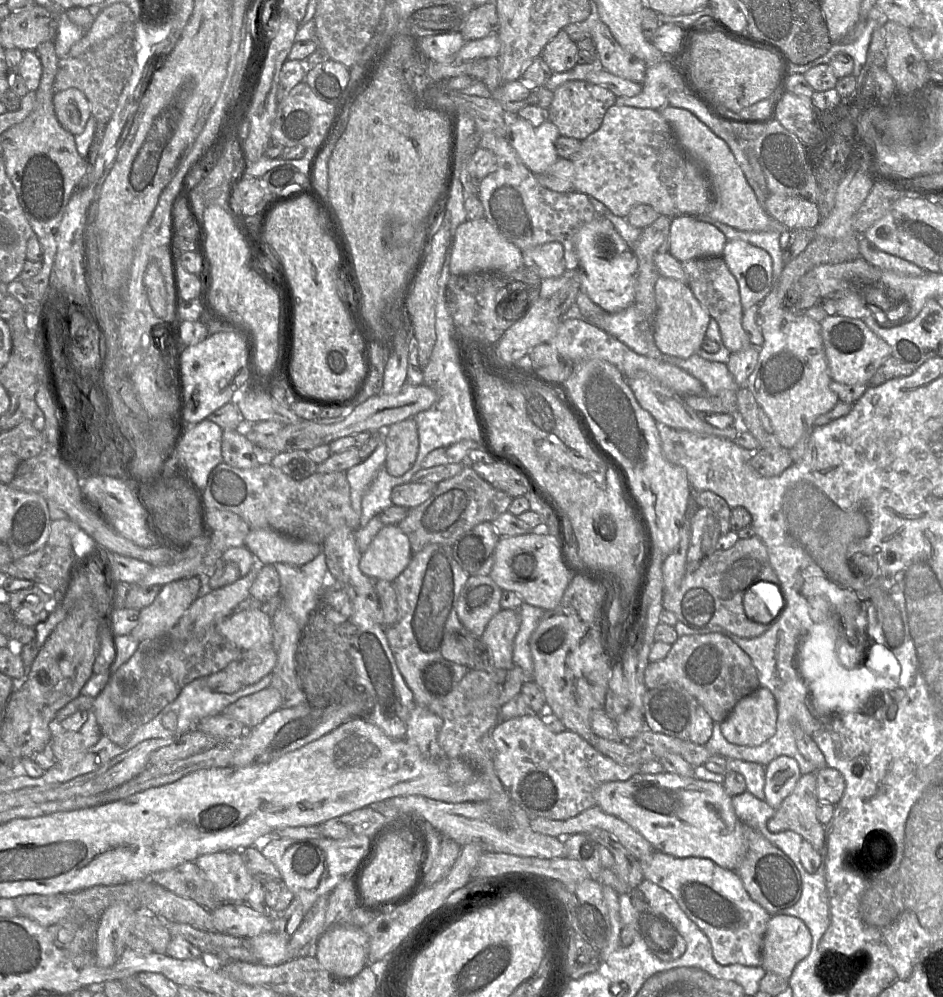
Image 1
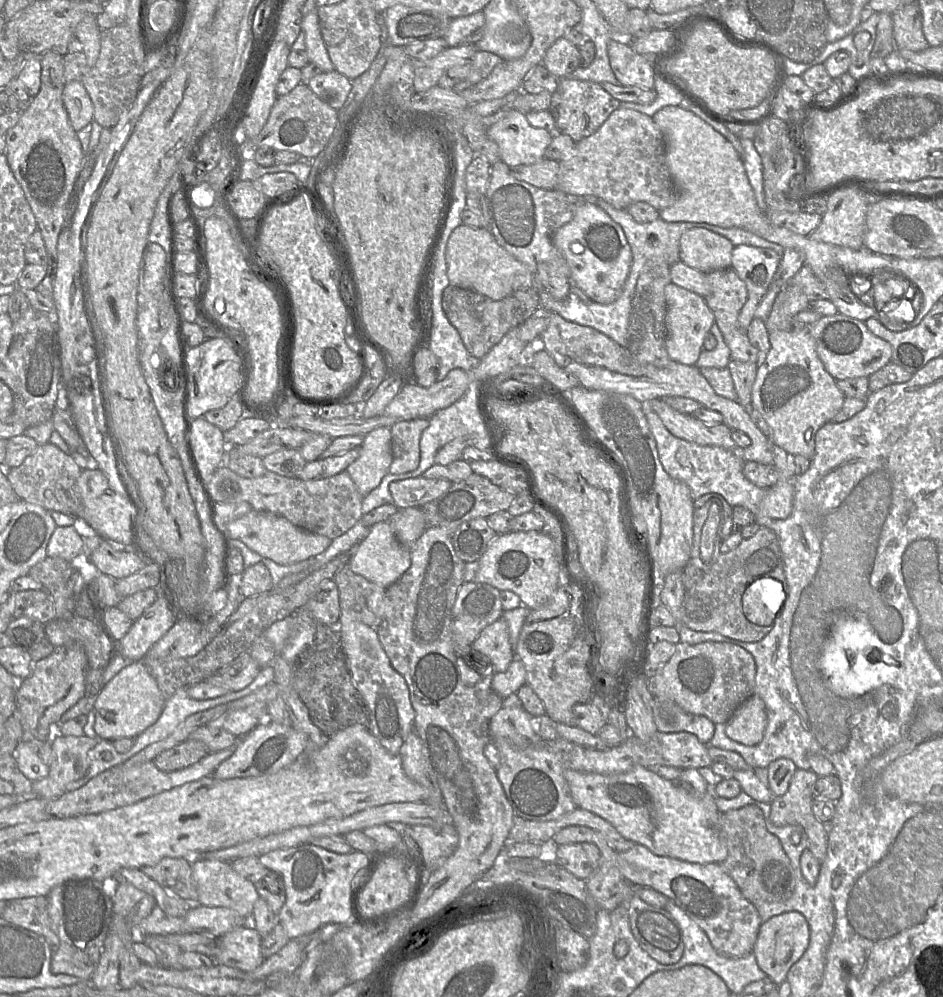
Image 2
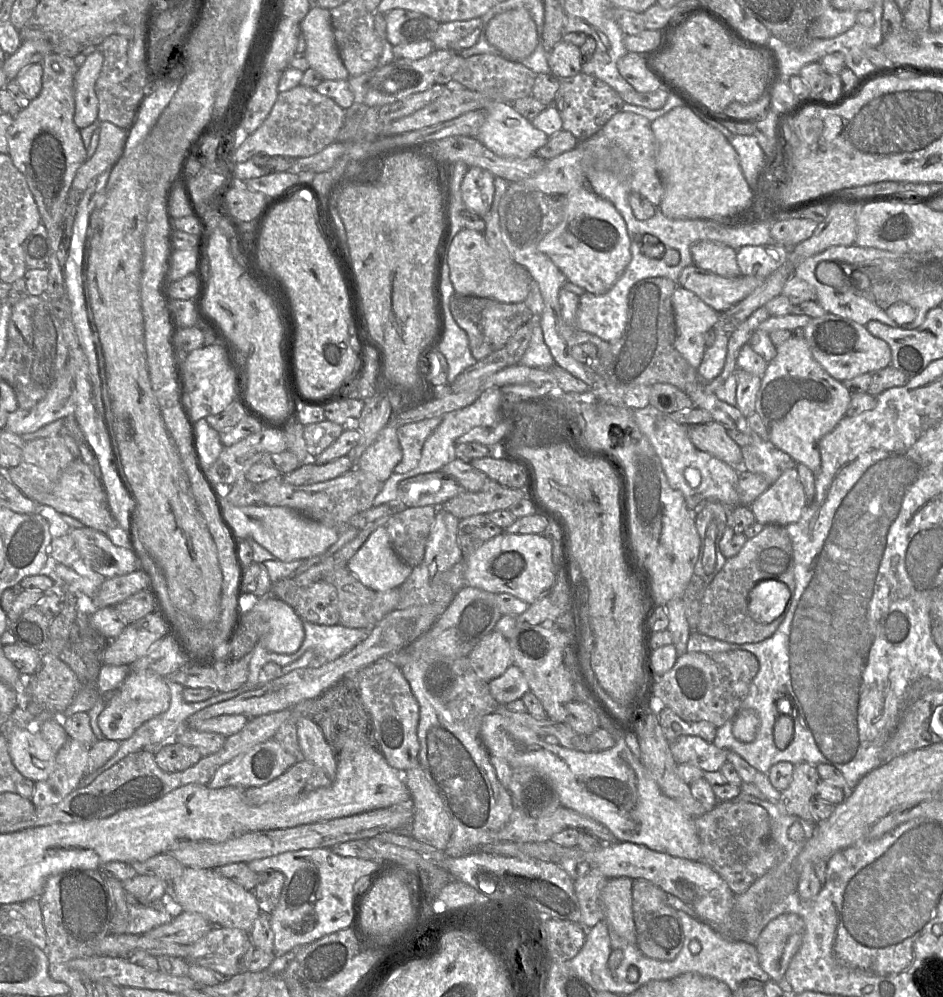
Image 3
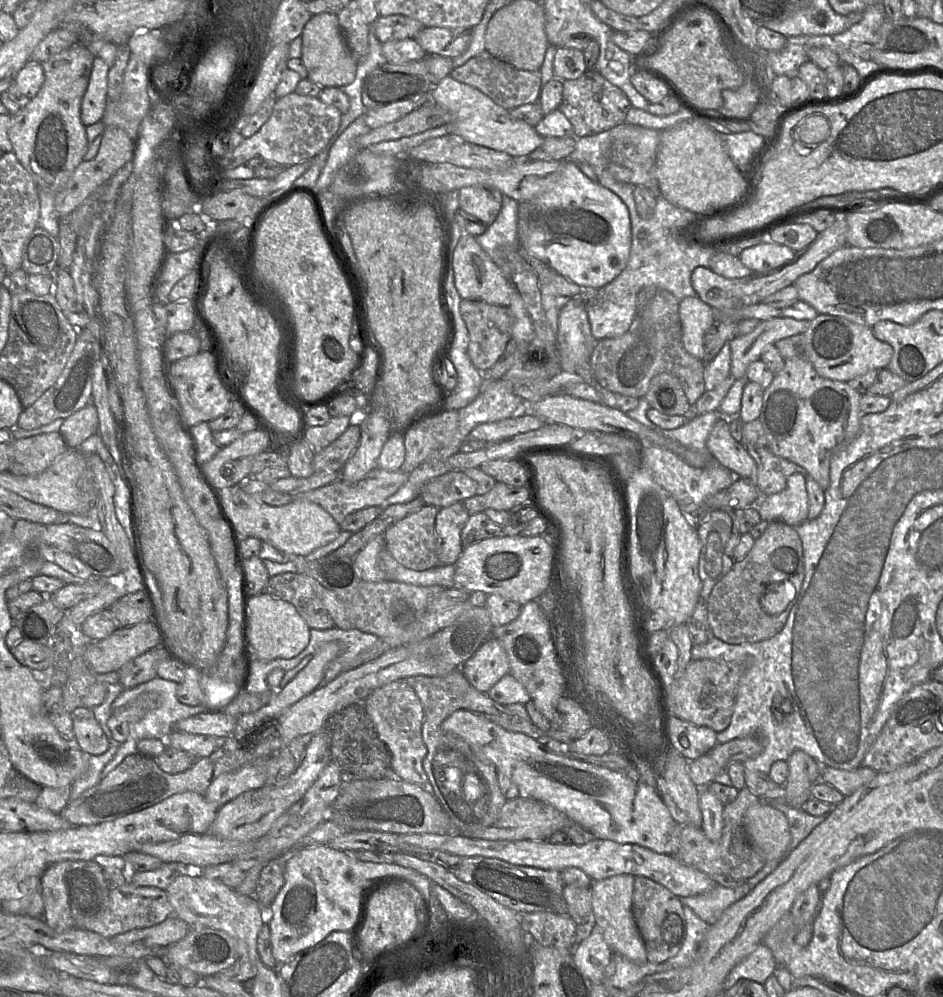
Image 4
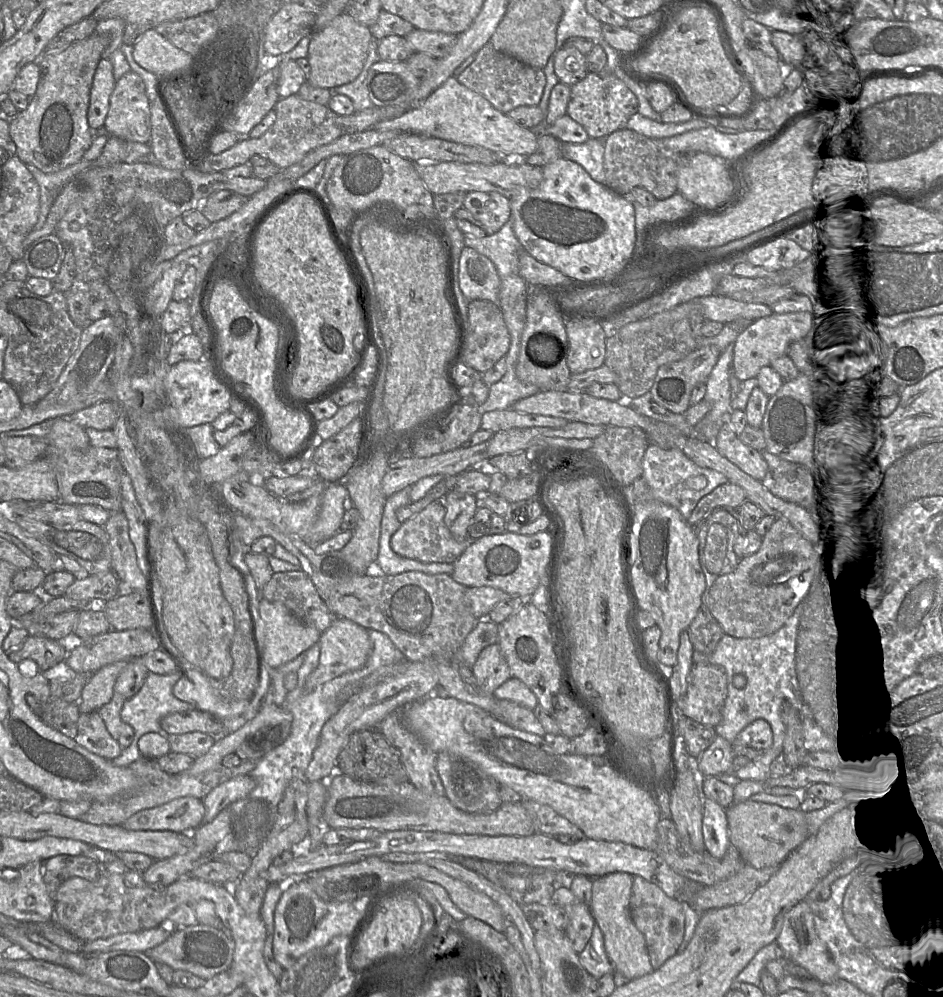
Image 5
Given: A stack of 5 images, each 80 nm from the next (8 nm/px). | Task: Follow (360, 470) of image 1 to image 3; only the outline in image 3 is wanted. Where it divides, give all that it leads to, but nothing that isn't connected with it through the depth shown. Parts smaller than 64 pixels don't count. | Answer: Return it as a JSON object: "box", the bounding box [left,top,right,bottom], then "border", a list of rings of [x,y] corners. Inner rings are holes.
{"box":[354,425,402,482],"border":[[[392,425],[381,429],[373,443],[356,461],[354,468],[372,473],[379,481],[385,482],[402,458],[396,431],[397,427]]]}

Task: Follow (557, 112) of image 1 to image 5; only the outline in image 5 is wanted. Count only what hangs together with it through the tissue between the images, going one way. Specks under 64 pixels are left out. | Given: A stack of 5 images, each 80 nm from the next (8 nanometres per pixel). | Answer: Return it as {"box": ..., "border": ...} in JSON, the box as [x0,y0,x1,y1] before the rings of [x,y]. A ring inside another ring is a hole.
{"box":[567,71,638,139],"border":[[[608,71],[588,73],[584,79],[571,86],[571,97],[567,113],[571,119],[580,124],[590,138],[605,139],[611,133],[625,129],[629,119],[638,113],[638,99],[625,83]]]}

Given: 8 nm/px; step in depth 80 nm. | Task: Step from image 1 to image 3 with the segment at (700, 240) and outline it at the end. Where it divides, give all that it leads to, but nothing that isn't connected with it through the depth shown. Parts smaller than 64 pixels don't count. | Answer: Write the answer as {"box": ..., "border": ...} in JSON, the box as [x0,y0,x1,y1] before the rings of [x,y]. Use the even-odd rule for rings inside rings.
{"box":[691,241,742,278],"border":[[[699,241],[691,247],[693,265],[725,278],[742,275],[736,254],[736,250],[720,242]]]}

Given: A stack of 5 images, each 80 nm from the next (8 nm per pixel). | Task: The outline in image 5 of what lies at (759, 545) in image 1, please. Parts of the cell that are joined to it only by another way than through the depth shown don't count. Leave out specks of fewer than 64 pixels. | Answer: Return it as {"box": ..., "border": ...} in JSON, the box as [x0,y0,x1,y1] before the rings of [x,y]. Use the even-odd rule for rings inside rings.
{"box":[708,518,813,638],"border":[[[777,518],[760,549],[740,560],[735,571],[719,576],[710,591],[708,610],[726,635],[762,638],[779,631],[807,595],[813,579],[810,544],[785,519]]]}

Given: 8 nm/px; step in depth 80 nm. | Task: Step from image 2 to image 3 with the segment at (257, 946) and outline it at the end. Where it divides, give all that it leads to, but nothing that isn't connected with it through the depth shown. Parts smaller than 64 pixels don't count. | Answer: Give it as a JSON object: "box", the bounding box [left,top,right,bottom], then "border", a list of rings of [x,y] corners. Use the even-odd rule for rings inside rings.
{"box":[188,927,252,978],"border":[[[213,927],[190,944],[188,962],[230,978],[242,971],[240,959],[252,948],[250,934],[236,928]]]}

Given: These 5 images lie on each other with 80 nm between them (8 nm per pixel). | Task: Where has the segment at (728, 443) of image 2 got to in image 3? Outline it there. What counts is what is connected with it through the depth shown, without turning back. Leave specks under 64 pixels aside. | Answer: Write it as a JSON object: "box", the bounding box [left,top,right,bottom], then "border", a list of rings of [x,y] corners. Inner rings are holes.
{"box":[688,421,742,468],"border":[[[712,421],[706,424],[690,425],[688,435],[699,450],[707,452],[733,467],[742,468],[741,447],[729,437],[727,428],[723,424]]]}

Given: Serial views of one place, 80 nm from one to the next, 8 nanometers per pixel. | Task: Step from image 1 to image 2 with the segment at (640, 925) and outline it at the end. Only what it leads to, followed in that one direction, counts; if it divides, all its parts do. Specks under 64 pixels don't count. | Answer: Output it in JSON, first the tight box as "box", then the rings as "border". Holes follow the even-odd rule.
{"box":[628,886,684,964],"border":[[[633,886],[633,894],[628,900],[631,932],[651,958],[661,964],[675,964],[684,952],[679,923],[666,909],[643,901],[638,895],[641,887]]]}

